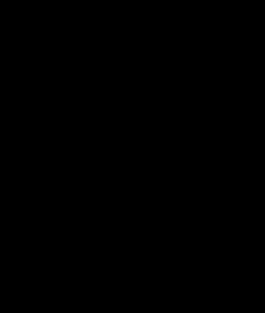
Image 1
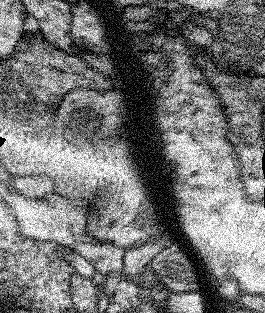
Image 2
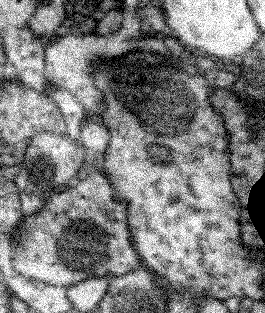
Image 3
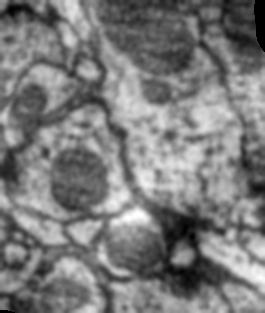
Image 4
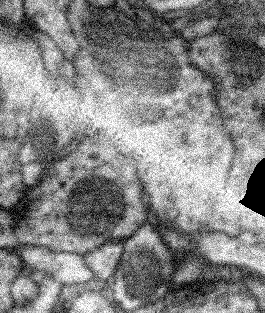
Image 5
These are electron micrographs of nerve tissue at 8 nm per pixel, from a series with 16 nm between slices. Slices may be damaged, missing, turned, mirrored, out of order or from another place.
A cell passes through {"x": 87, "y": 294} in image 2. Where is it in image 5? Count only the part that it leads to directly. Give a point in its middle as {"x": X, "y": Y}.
{"x": 24, "y": 288}

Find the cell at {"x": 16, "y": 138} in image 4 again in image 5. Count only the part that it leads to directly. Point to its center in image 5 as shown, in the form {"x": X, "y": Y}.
{"x": 32, "y": 174}

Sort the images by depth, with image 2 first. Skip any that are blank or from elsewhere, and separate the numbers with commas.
2, 3, 4, 5

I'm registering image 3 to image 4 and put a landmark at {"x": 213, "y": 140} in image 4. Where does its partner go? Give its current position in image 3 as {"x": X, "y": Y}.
{"x": 212, "y": 217}

